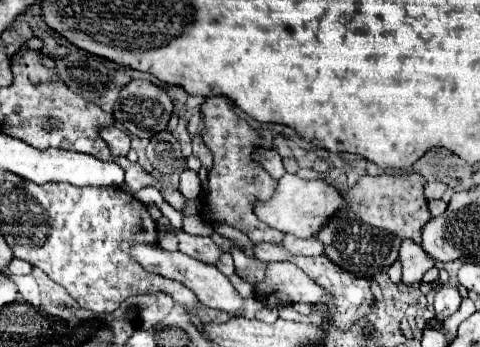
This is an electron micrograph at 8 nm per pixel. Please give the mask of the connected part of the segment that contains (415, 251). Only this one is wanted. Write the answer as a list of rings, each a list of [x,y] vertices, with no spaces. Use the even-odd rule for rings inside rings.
[[[405,240],[401,244],[401,250],[399,250],[399,262],[401,262],[401,268],[403,268],[403,284],[405,286],[411,286],[411,284],[417,284],[421,282],[421,276],[435,266],[435,260],[431,256],[425,254],[425,250],[411,242],[411,240]]]

